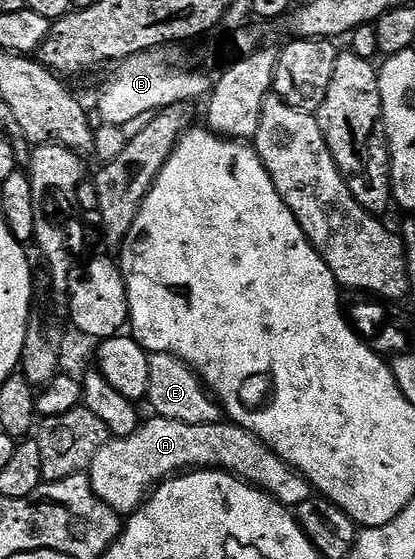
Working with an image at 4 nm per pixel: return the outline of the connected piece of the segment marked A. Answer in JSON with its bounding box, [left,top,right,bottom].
[89,419,313,516]

